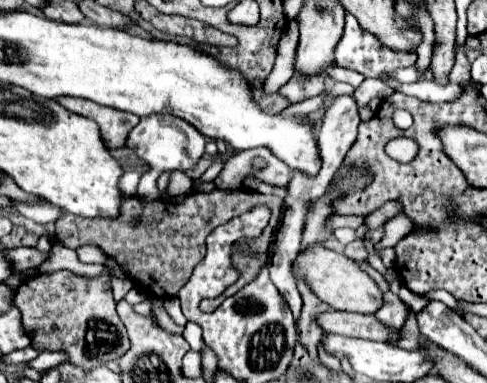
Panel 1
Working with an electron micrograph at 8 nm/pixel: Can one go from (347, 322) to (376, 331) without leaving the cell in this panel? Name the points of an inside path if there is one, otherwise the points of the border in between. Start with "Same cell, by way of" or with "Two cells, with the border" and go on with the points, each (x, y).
Same cell, by way of (365, 321)

